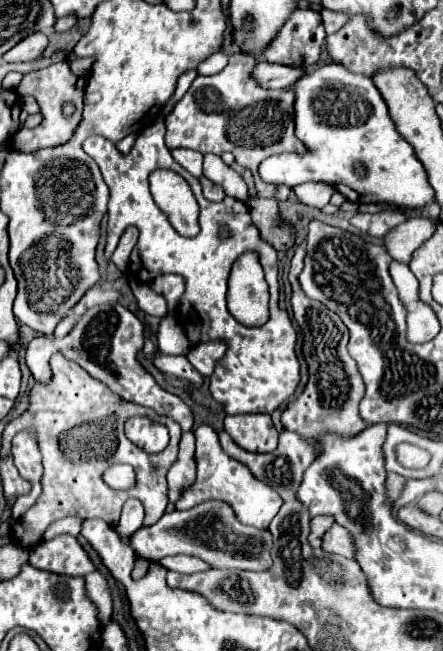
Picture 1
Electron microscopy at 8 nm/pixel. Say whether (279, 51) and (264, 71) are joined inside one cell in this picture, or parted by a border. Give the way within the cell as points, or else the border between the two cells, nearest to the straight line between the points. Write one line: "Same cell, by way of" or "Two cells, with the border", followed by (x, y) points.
Two cells, with the border (259, 58), (265, 59), (267, 62), (284, 64), (285, 66), (294, 66), (298, 69), (307, 70)

